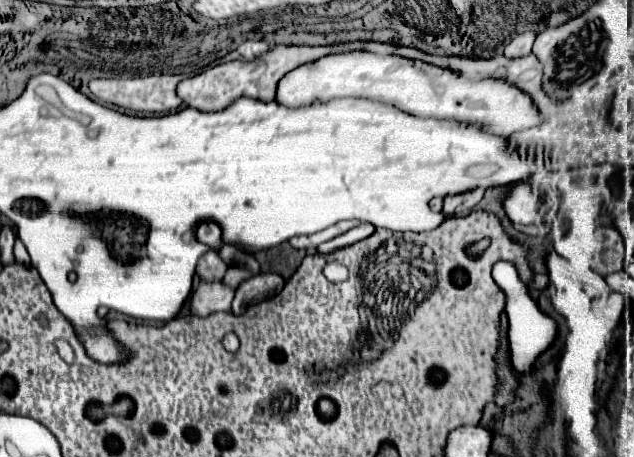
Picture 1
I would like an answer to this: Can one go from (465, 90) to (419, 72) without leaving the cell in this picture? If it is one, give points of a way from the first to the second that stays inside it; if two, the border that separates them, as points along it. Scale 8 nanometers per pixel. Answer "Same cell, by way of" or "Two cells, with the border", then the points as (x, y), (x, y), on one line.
Same cell, by way of (440, 80)

